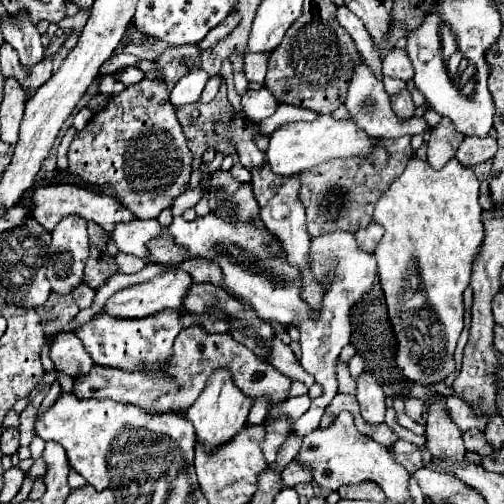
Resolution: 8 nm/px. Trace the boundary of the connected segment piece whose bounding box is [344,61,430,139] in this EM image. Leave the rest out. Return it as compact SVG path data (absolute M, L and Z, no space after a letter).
M362 61L354 67L354 79L350 83L350 89L348 89L348 99L346 99L346 109L350 111L350 119L354 123L358 123L368 135L374 135L374 137L384 137L384 139L396 139L396 137L402 137L402 135L424 135L426 131L430 131L430 125L424 117L414 117L410 121L404 121L400 117L394 115L392 107L390 107L390 95L384 91L384 85L376 79L376 75L368 69L368 65Z

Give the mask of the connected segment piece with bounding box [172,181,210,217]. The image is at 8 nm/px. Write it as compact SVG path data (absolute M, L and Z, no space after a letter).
M210 181L206 183L206 185L198 185L198 187L194 187L194 189L186 189L178 199L176 199L176 203L172 205L172 215L176 217L176 215L182 215L186 209L190 209L190 207L194 207L200 199L202 199L202 195L204 195L204 191L210 187Z

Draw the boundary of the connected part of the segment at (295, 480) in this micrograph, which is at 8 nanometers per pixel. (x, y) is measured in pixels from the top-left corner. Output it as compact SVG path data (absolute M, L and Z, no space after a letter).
M292 461L284 471L282 471L282 481L286 487L298 485L298 483L312 483L312 469L300 465L298 461Z

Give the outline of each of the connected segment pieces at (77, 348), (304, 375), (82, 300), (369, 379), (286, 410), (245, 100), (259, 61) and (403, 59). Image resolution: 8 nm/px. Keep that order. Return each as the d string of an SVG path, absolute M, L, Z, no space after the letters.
M62 333L50 337L50 359L58 373L70 377L86 375L94 367L92 357L84 351L84 345L74 333Z
M274 337L272 341L270 353L271 364L282 374L290 377L292 380L303 382L308 388L315 383L314 376L302 368L291 348L277 337Z
M82 283L82 285L72 293L72 297L74 297L74 301L76 301L76 305L78 305L80 309L86 309L86 307L90 307L92 301L94 301L94 289L90 289L86 283Z
M372 373L360 375L356 399L360 403L360 413L366 423L370 423L370 425L384 423L384 415L386 415L384 391Z
M308 393L306 395L300 395L300 397L290 397L286 403L282 403L278 409L276 409L276 413L278 415L286 415L286 417L290 417L292 421L296 421L300 415L304 415L308 409L310 409L310 403L312 403L312 399L308 397Z
M266 87L258 89L258 91L248 91L246 95L242 95L242 115L260 123L264 117L272 115L278 107L278 101L274 99L272 91L268 91Z
M244 53L244 65L242 71L246 75L248 81L258 81L262 83L266 77L266 69L268 69L268 55L264 53Z
M392 49L386 57L384 57L384 67L382 67L386 77L396 77L402 81L410 81L414 71L412 71L412 63L408 59L408 53L404 49Z

